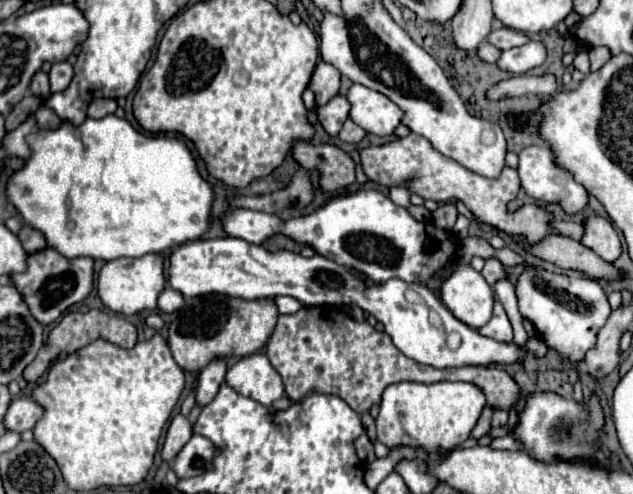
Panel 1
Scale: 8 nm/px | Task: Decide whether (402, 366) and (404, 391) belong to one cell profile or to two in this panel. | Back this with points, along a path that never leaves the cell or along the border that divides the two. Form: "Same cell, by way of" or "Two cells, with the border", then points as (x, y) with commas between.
Two cells, with the border (379, 405), (385, 388), (399, 382), (420, 382), (421, 384), (434, 384), (444, 381), (470, 382), (478, 386), (484, 395)

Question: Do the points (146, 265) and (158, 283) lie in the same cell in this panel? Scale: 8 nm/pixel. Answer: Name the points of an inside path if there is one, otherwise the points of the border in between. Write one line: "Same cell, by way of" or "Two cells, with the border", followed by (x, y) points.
Same cell, by way of (149, 274)

